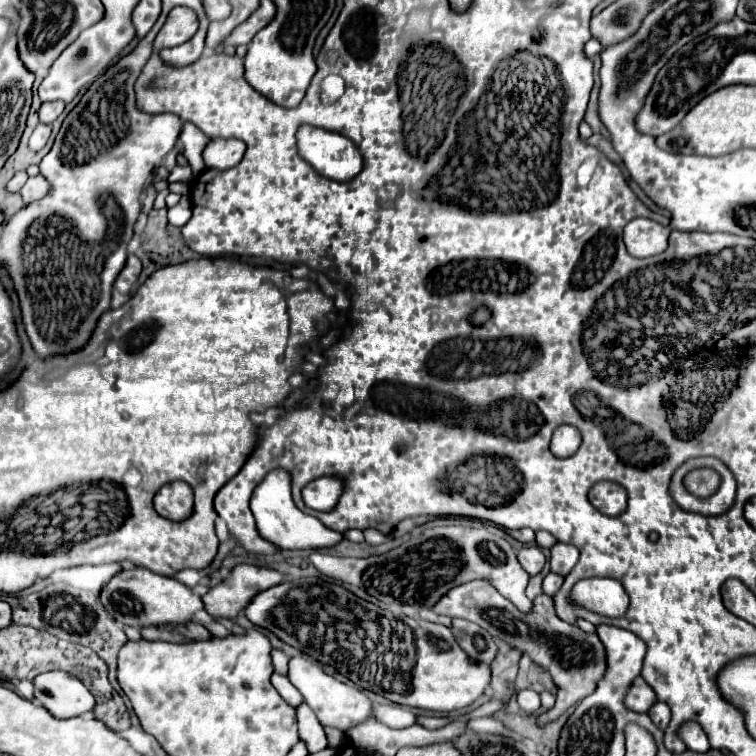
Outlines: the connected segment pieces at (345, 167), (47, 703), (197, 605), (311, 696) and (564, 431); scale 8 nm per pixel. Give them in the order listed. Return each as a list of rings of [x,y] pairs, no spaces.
[[[305,124],[299,127],[296,141],[298,155],[328,179],[348,181],[362,171],[356,145],[338,133]]]
[[[66,671],[42,673],[34,679],[34,695],[58,719],[78,717],[94,709],[96,699],[86,685]]]
[[[128,569],[116,573],[100,595],[102,605],[124,625],[150,627],[150,625],[186,625],[194,621],[194,615],[204,609],[202,597],[196,595],[184,583],[152,573],[148,569]]]
[[[305,654],[294,656],[290,659],[288,679],[302,693],[304,701],[312,707],[312,711],[316,713],[318,721],[324,727],[334,727],[334,729],[346,733],[348,729],[356,727],[358,723],[364,723],[366,719],[374,717],[374,705],[362,691],[358,691],[356,687],[350,687],[350,685],[344,685],[344,683],[336,681],[334,677],[330,677],[324,671],[323,664]]]
[[[558,425],[552,433],[552,443],[550,443],[550,451],[556,457],[570,457],[574,455],[574,451],[578,451],[582,443],[580,431],[572,425]]]

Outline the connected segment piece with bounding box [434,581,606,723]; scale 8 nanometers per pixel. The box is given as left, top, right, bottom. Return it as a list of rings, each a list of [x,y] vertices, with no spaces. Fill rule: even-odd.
[[[472,581],[466,585],[460,585],[456,589],[450,589],[436,605],[434,611],[438,615],[448,617],[462,617],[472,623],[478,623],[486,631],[490,631],[492,637],[502,639],[510,647],[516,647],[522,655],[528,653],[528,657],[544,667],[550,669],[550,675],[558,687],[558,699],[556,705],[538,715],[538,723],[552,723],[552,719],[558,719],[558,715],[566,713],[572,705],[582,701],[586,695],[590,695],[596,687],[596,683],[606,673],[606,649],[602,647],[602,641],[596,633],[584,633],[578,625],[570,625],[562,619],[558,619],[554,611],[554,599],[548,595],[540,595],[534,599],[534,607],[528,613],[522,613],[514,607],[506,597],[502,597],[490,583],[486,581]]]

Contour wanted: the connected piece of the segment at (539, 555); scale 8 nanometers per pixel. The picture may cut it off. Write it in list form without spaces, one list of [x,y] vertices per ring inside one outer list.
[[[528,545],[528,547],[522,547],[522,549],[518,551],[518,561],[520,561],[520,565],[526,569],[528,575],[536,575],[536,573],[542,571],[546,557],[544,557],[544,553],[540,551],[540,547]]]

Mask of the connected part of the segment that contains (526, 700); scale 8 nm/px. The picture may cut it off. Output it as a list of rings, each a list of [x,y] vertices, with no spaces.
[[[532,689],[518,691],[518,705],[520,705],[520,709],[522,709],[524,713],[532,715],[534,711],[538,711],[538,709],[542,707],[542,703],[540,703],[540,695],[538,695],[536,691],[532,691]]]

